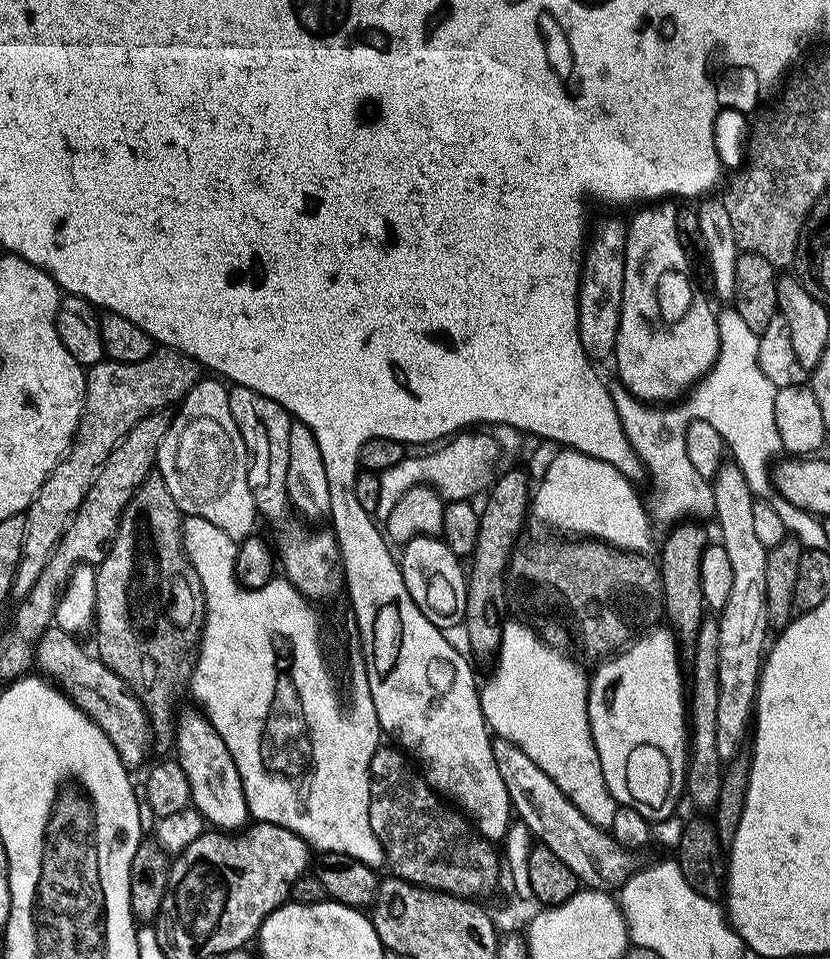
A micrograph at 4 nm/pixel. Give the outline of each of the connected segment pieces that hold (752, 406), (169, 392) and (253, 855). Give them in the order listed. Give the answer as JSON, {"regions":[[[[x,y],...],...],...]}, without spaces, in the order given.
{"regions":[[[[734,308],[721,311],[717,320],[719,358],[712,371],[687,395],[682,410],[646,405],[624,388],[613,391],[628,441],[634,445],[641,459],[650,465],[651,473],[652,470],[656,474],[661,473],[660,484],[664,491],[652,505],[652,516],[658,524],[672,526],[689,518],[707,520],[716,513],[713,485],[698,474],[687,456],[687,430],[692,422],[706,421],[717,430],[757,499],[765,499],[766,492],[773,491],[774,478],[770,464],[785,451],[777,428],[779,389],[759,367],[761,335],[752,332]]],[[[160,350],[146,362],[137,364],[103,362],[87,373],[88,386],[84,402],[84,416],[80,419],[80,430],[76,434],[76,439],[72,441],[72,451],[56,467],[56,472],[40,491],[36,503],[26,513],[28,533],[24,538],[24,556],[20,559],[20,569],[23,572],[28,572],[28,568],[32,568],[34,574],[38,574],[38,570],[46,570],[48,561],[59,549],[60,541],[63,540],[64,533],[68,531],[68,525],[72,523],[84,500],[90,494],[90,490],[98,482],[110,454],[114,454],[116,447],[130,434],[130,430],[134,430],[134,426],[138,426],[138,422],[150,418],[150,414],[179,405],[184,397],[190,395],[196,389],[196,385],[201,383],[200,372],[202,373],[201,365],[185,352]]],[[[259,822],[253,823],[243,834],[225,834],[219,830],[205,831],[189,849],[194,854],[230,852],[230,862],[238,862],[238,866],[248,868],[248,890],[254,890],[254,922],[264,922],[267,916],[289,903],[291,896],[288,895],[291,894],[292,887],[307,874],[314,855],[313,849],[301,836],[273,824]]]]}

